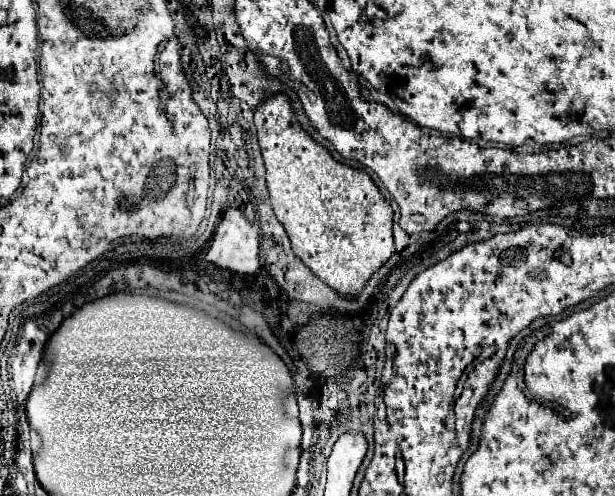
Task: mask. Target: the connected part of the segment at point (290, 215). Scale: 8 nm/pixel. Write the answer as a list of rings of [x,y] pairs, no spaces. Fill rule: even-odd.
[[[285,95],[269,97],[255,111],[257,139],[267,167],[269,201],[277,221],[285,227],[293,253],[331,289],[343,297],[355,297],[363,291],[371,275],[395,253],[393,245],[393,209],[365,171],[351,169],[331,157],[331,153],[317,145],[299,125],[291,103]]]

